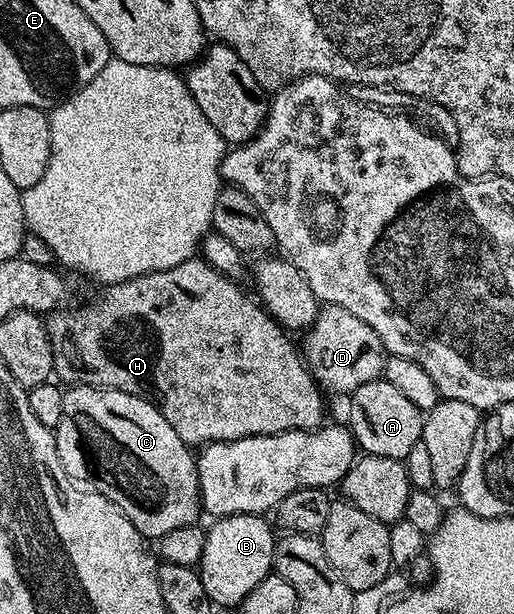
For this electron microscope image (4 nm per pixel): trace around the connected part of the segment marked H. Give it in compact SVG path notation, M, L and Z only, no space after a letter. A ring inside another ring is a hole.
M193 258L178 266L170 266L170 270L151 272L133 280L109 284L93 304L80 304L77 308L65 307L63 310L51 313L47 317L46 327L52 347L52 367L55 375L61 376L59 379L68 386L89 384L143 396L144 399L152 401L159 408L166 418L166 422L170 422L170 426L174 426L178 438L182 438L182 442L186 442L190 446L241 440L251 436L273 436L279 432L311 432L321 427L326 420L324 400L320 397L322 389L313 378L303 355L298 351L297 345L296 348L292 345L292 340L288 337L291 335L277 324L275 318L268 315L251 295L248 297L236 284L239 283L233 277L224 276L218 270L214 270L214 266L210 266L204 259Z

